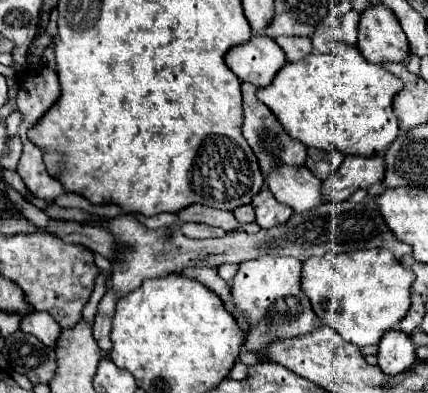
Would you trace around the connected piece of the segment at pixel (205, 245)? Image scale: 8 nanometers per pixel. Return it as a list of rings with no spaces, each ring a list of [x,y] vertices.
[[[322,203],[314,207],[314,211],[306,213],[294,213],[286,223],[270,229],[260,229],[258,233],[226,233],[224,237],[214,237],[214,239],[192,239],[186,237],[180,227],[158,227],[158,229],[148,229],[142,225],[136,217],[132,215],[118,215],[114,219],[98,219],[96,215],[82,211],[82,209],[62,209],[58,205],[48,205],[44,207],[44,213],[50,215],[52,219],[64,219],[64,221],[78,221],[78,223],[100,223],[104,229],[108,229],[118,243],[124,243],[122,249],[122,259],[118,263],[112,263],[114,275],[112,275],[112,289],[106,291],[98,305],[96,321],[94,321],[94,339],[100,345],[104,353],[110,353],[112,341],[110,341],[110,323],[114,317],[114,307],[116,301],[126,297],[130,291],[138,289],[144,279],[148,277],[166,277],[172,273],[180,273],[186,267],[220,267],[224,263],[236,263],[240,265],[242,261],[256,259],[262,253],[266,255],[290,255],[296,257],[298,261],[306,261],[310,257],[320,257],[326,253],[338,253],[338,251],[354,251],[354,249],[390,249],[398,259],[404,255],[412,253],[410,245],[398,241],[390,227],[386,225],[382,213],[376,207],[364,205],[364,203]]]

